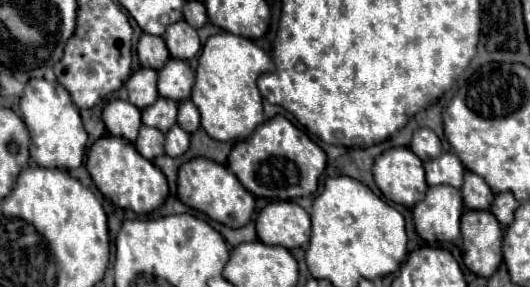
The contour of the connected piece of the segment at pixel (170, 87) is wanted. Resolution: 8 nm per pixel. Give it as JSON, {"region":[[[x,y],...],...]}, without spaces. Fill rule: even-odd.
{"region":[[[170,59],[164,69],[158,71],[158,93],[172,101],[184,101],[190,97],[194,85],[194,71],[186,61]]]}

